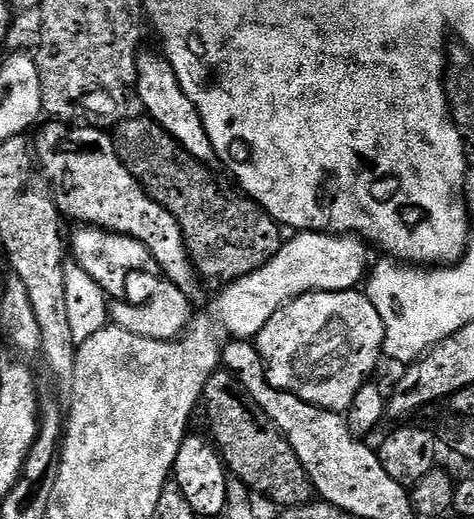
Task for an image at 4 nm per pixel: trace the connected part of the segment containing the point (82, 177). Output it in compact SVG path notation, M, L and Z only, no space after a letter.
M49 122L35 136L37 163L53 189L57 211L66 221L78 220L76 223L81 226L104 228L137 239L149 248L168 283L179 286L190 298L197 298L203 284L189 256L181 228L167 209L149 197L131 170L123 166L112 135L101 128L104 127Z

